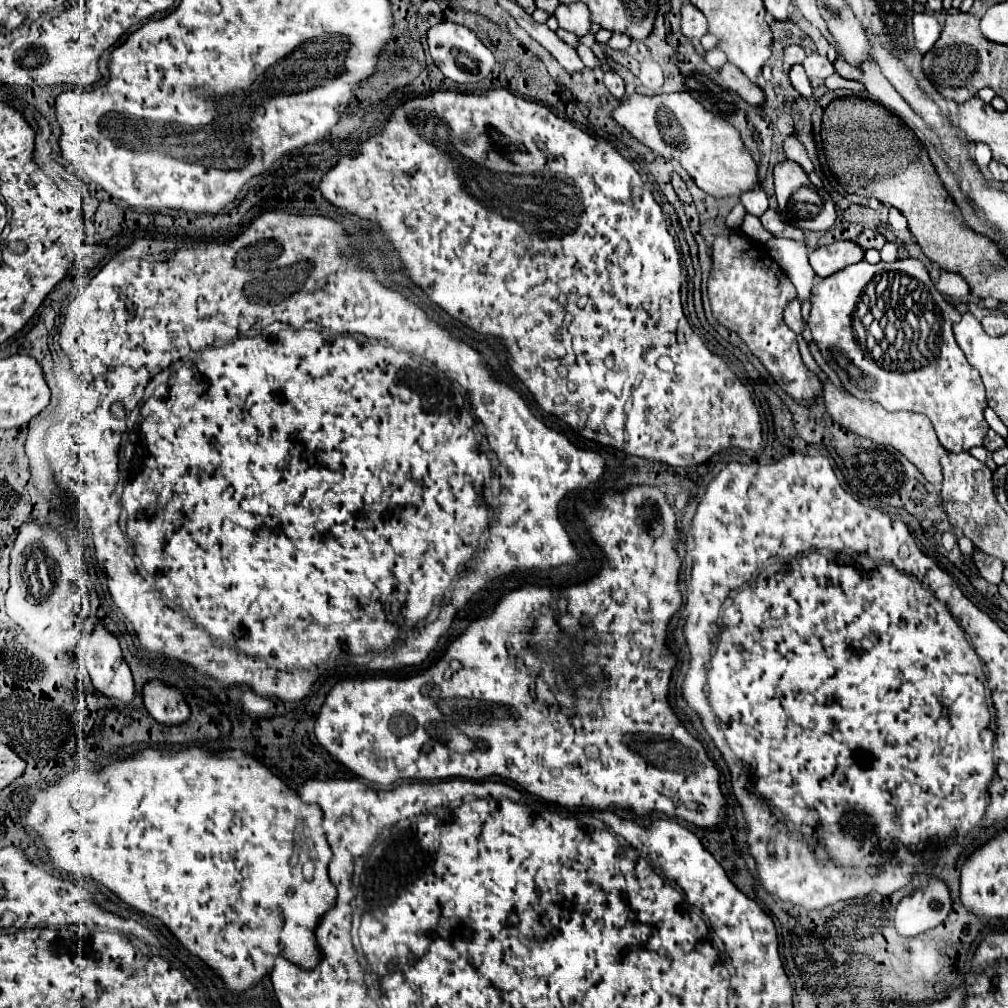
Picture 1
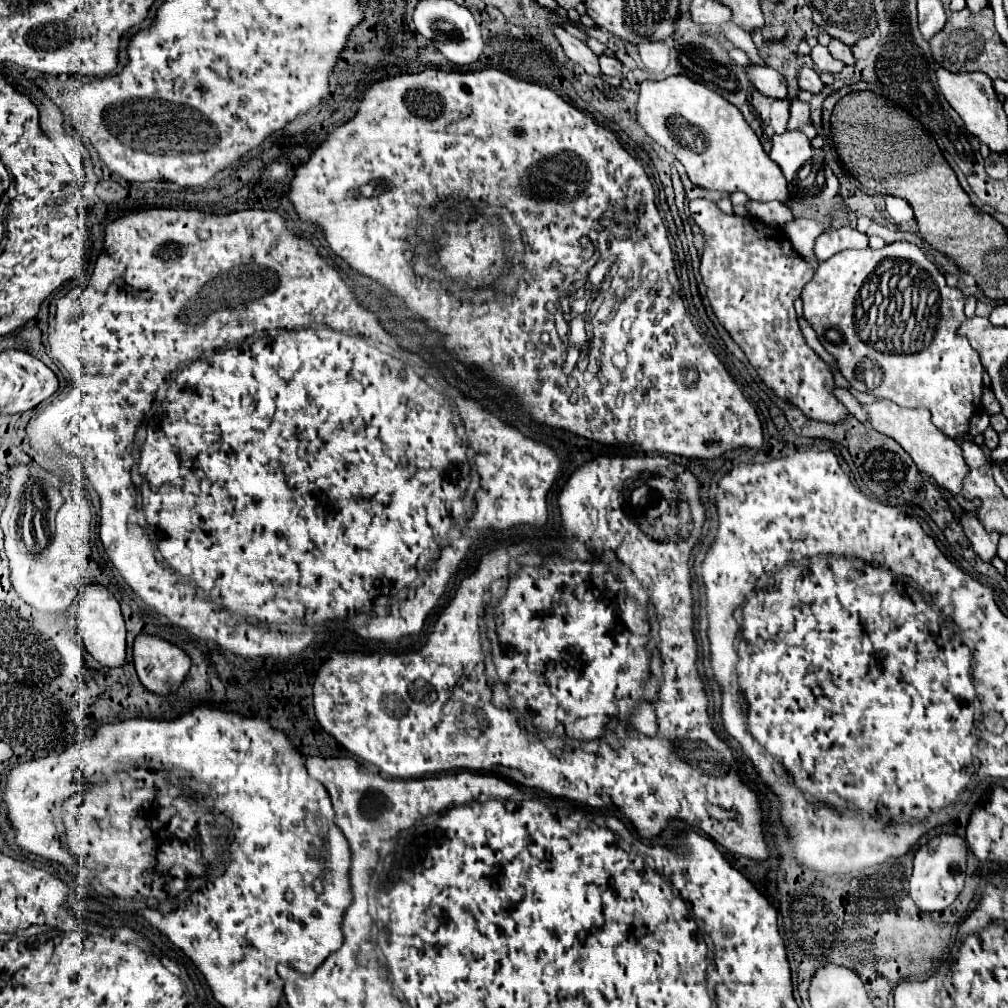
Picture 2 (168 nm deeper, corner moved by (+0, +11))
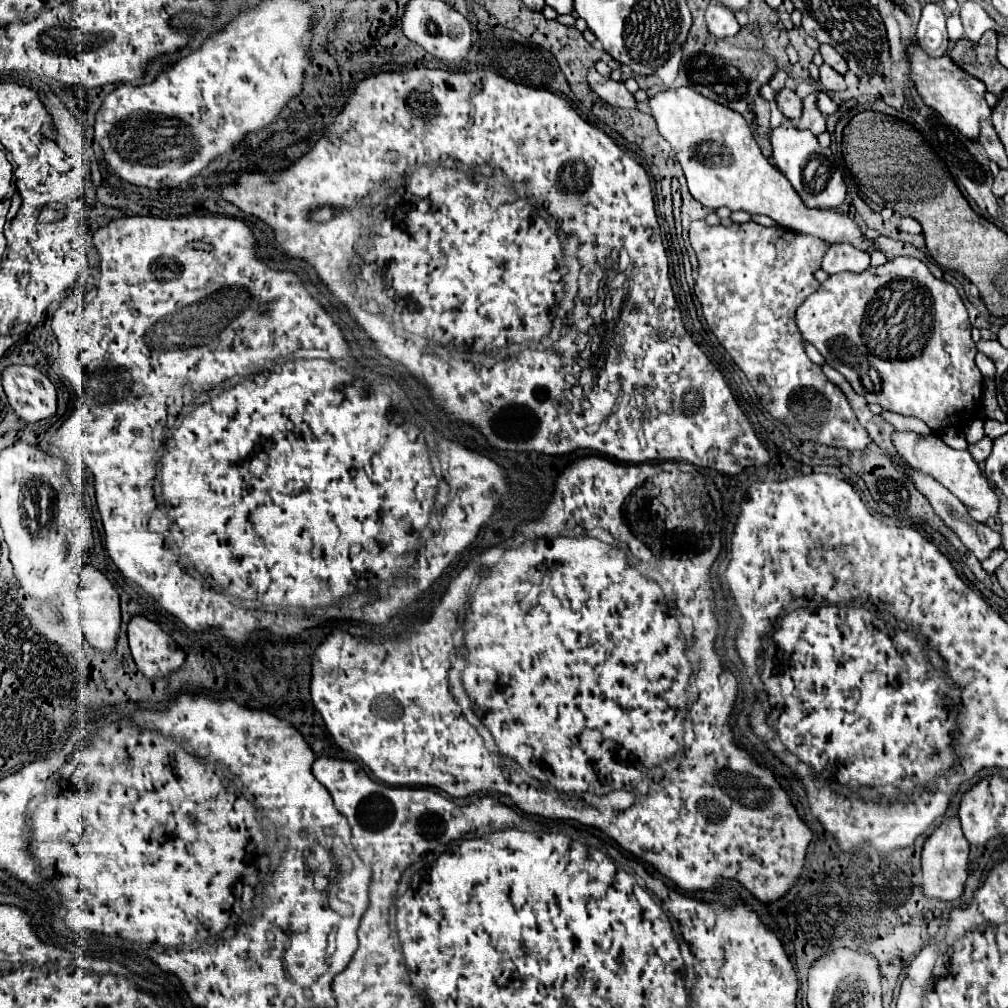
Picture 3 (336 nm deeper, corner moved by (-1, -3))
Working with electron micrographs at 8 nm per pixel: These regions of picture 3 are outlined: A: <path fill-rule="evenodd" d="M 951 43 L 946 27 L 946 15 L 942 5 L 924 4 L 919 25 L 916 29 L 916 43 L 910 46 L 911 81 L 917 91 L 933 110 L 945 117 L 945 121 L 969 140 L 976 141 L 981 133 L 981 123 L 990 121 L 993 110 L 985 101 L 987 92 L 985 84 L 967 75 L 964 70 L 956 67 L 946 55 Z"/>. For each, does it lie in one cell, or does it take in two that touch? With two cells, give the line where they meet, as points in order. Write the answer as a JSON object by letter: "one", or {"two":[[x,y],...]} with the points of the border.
{"A":{"two":[[916,43],[920,49],[929,55],[945,55]]}}

